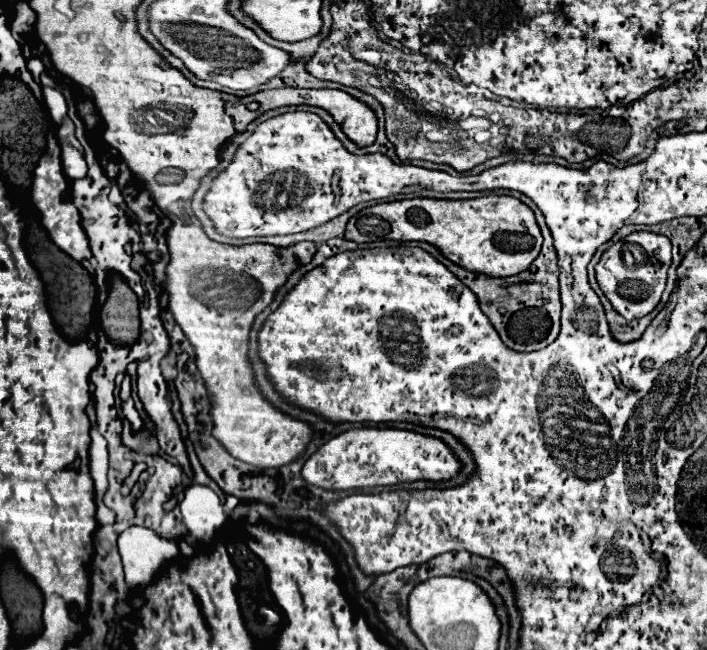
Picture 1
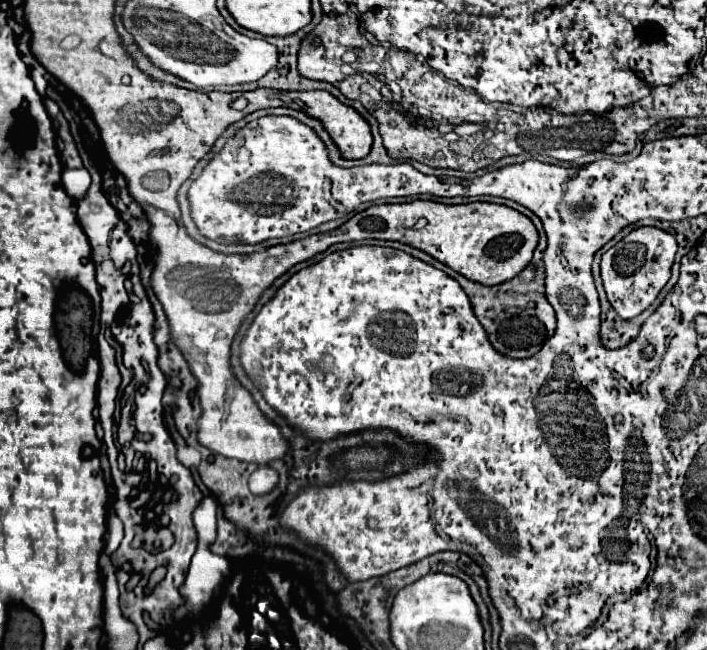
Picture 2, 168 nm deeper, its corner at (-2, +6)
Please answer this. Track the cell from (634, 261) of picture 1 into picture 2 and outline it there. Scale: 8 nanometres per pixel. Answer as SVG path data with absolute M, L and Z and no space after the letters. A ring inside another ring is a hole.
M638 227L630 231L622 241L610 247L602 255L602 281L610 305L622 319L640 315L658 297L662 287L670 279L670 267L676 255L676 239L656 227Z

